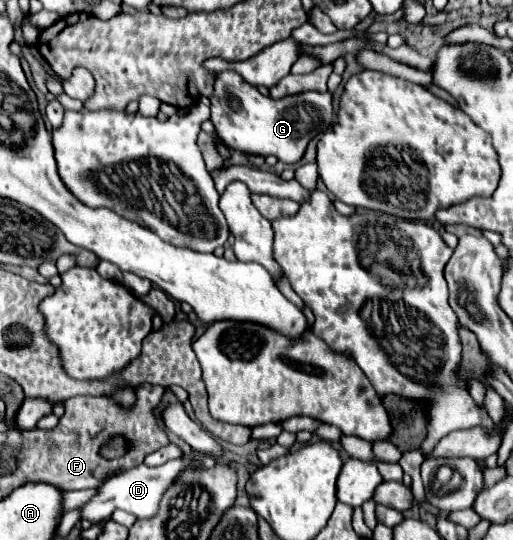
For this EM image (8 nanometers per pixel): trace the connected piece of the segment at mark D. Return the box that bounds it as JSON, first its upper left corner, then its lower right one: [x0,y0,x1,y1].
[80,459,194,523]

